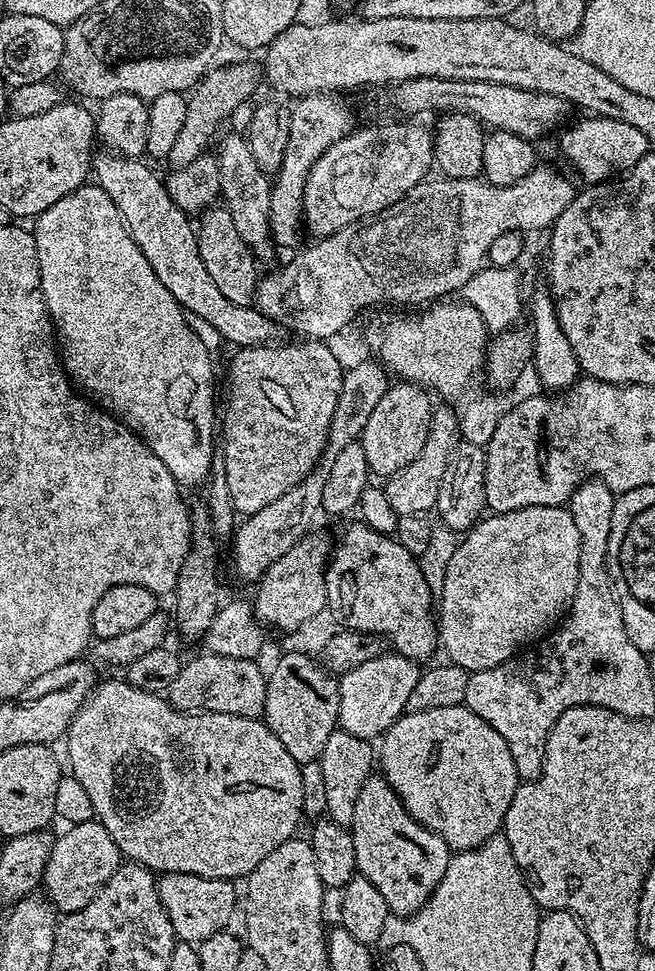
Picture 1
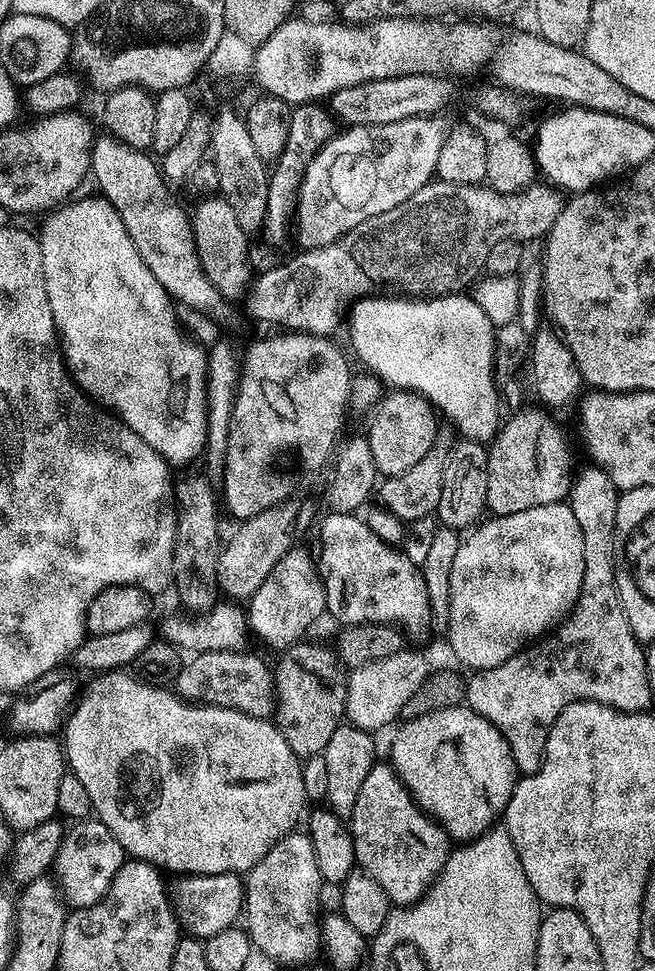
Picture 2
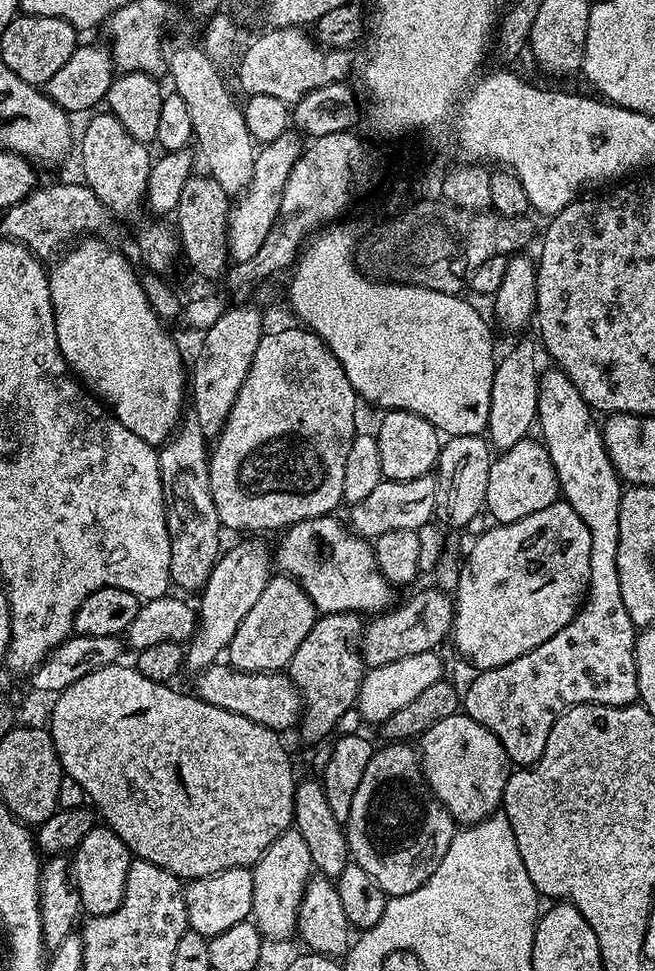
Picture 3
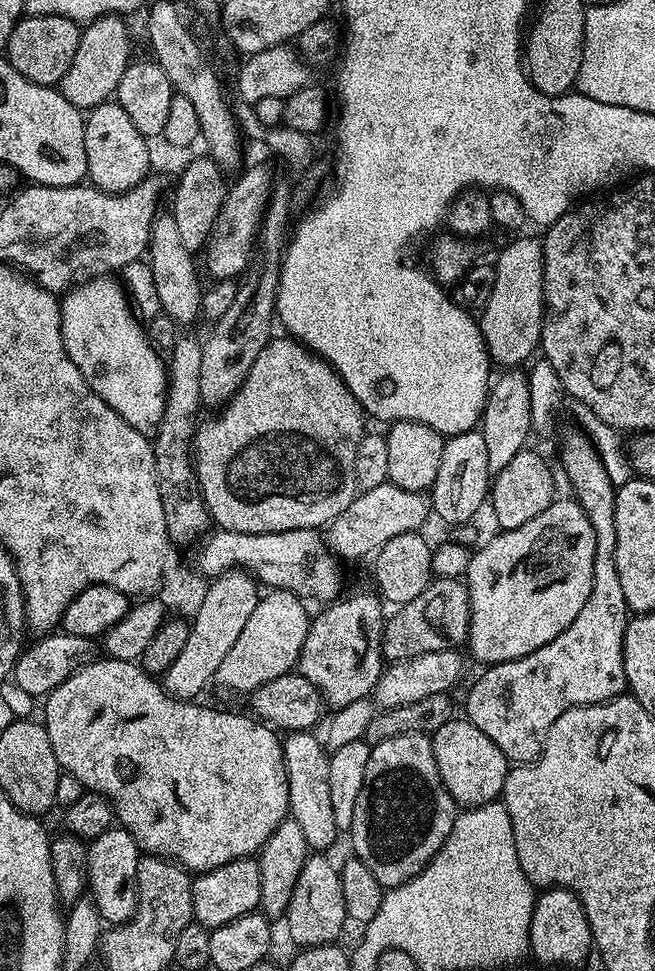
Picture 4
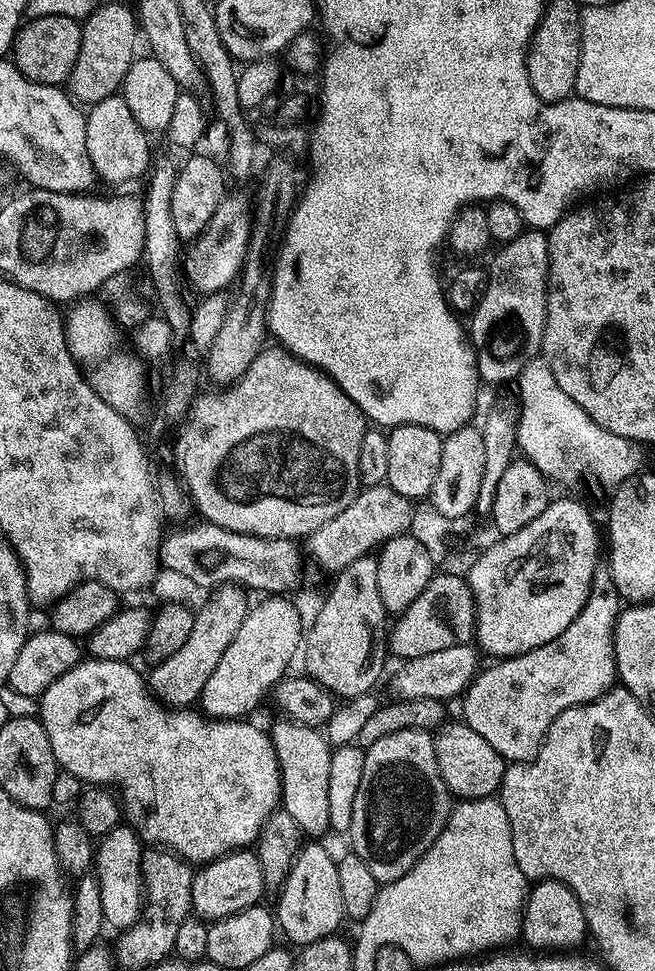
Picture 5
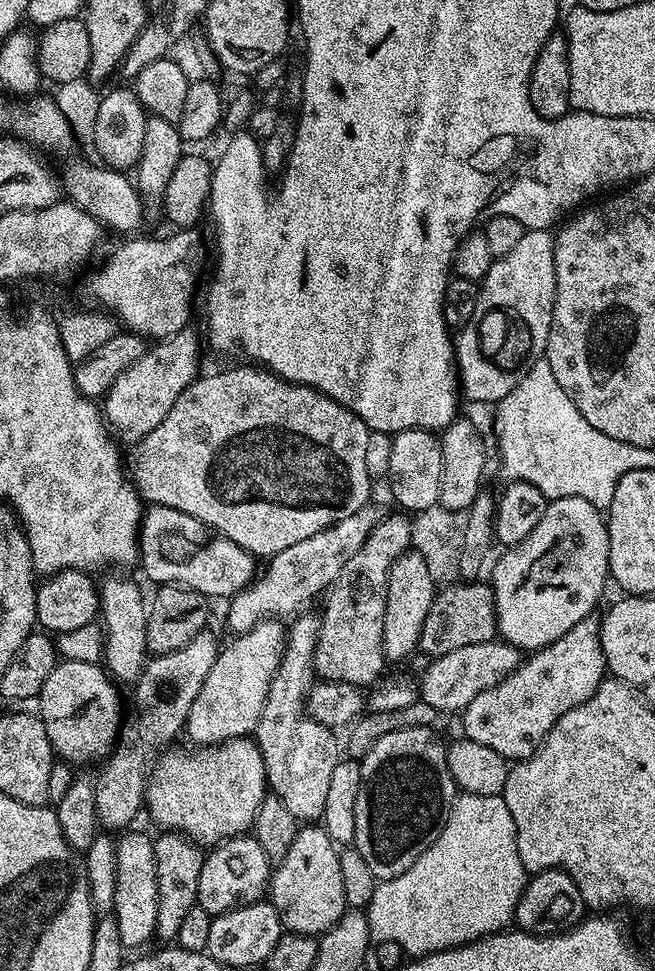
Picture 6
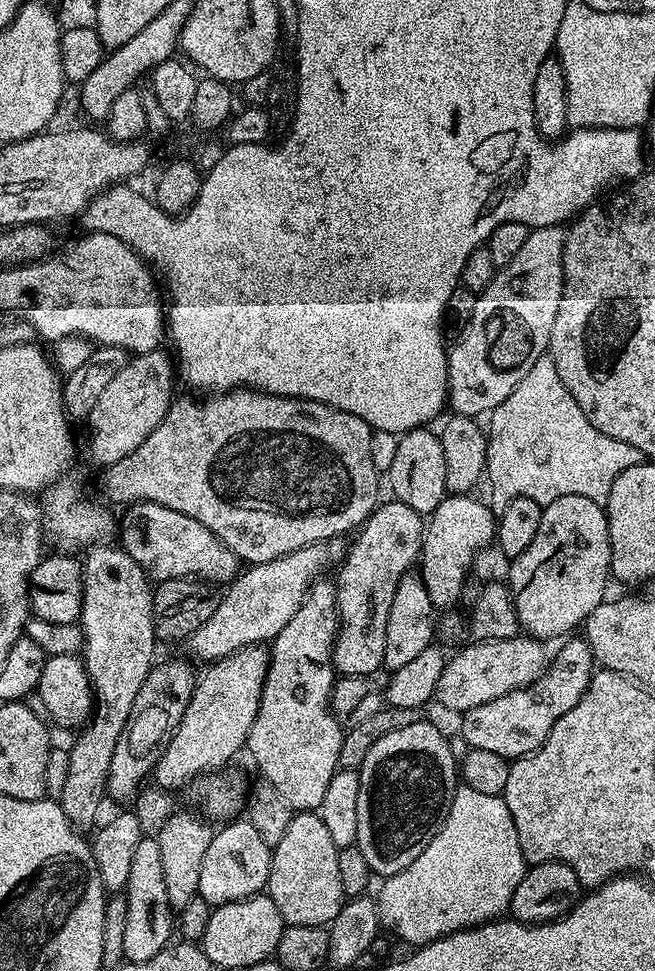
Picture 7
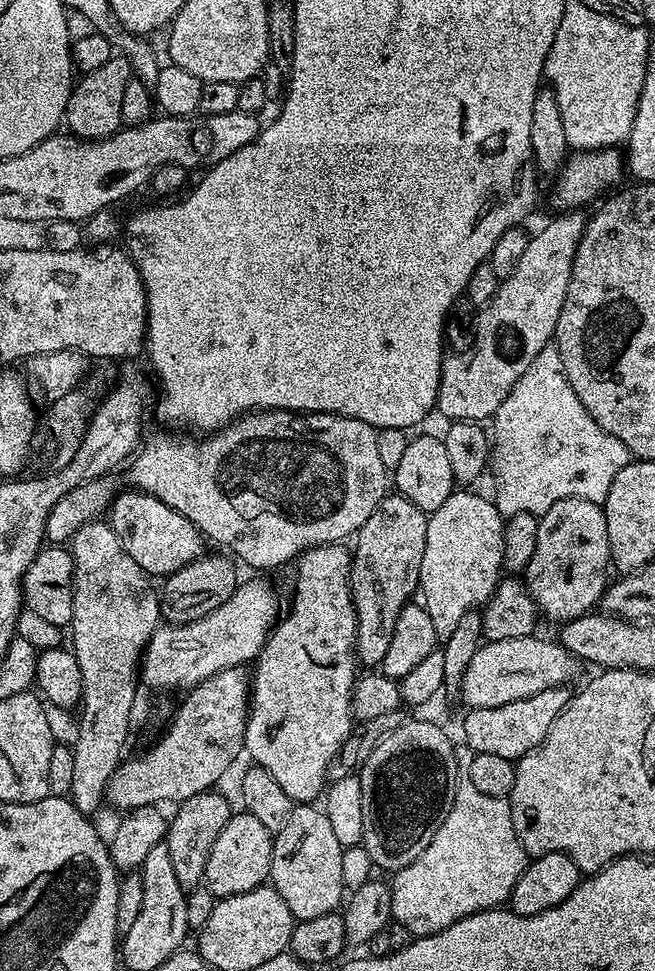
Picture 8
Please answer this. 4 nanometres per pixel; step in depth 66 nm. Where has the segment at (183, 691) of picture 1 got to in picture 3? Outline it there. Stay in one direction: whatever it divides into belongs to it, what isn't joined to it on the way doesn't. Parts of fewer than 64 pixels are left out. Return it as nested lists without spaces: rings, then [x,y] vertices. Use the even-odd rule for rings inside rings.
[[[217,662],[195,673],[194,679],[194,692],[201,700],[210,706],[242,714],[242,718],[250,718],[250,722],[258,722],[258,726],[266,726],[283,733],[284,728],[295,729],[300,723],[300,689],[294,686],[294,682],[283,671],[243,672],[227,662]]]

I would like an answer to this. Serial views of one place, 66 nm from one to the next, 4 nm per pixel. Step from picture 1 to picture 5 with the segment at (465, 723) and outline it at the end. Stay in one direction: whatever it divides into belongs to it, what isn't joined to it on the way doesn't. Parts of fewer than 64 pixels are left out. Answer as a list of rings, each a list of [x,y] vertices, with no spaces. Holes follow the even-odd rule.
[[[450,724],[441,727],[435,737],[438,770],[442,770],[446,786],[456,798],[486,800],[495,797],[504,777],[504,757],[498,754],[498,750],[494,750],[494,746],[490,746],[490,742],[486,742],[486,738],[481,738],[475,730],[470,730],[468,724]]]

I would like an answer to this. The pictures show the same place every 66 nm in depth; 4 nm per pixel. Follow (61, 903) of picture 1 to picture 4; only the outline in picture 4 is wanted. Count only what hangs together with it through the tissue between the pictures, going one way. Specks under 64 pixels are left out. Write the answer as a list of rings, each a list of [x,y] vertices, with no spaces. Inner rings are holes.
[[[113,826],[102,833],[97,840],[87,845],[88,870],[86,888],[93,903],[100,912],[102,921],[112,926],[123,926],[136,913],[136,879],[141,850],[126,829]]]

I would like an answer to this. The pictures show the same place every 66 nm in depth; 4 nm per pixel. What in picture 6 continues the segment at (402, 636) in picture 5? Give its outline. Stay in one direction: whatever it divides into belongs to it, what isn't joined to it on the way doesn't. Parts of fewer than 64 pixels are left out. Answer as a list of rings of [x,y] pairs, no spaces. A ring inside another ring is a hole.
[[[453,582],[445,583],[437,591],[436,597],[432,600],[430,610],[422,622],[422,634],[420,635],[421,653],[425,652],[428,658],[435,658],[442,654],[450,654],[450,650],[462,650],[462,646],[471,644],[486,644],[497,639],[496,630],[496,603],[492,593],[491,583],[484,582]]]

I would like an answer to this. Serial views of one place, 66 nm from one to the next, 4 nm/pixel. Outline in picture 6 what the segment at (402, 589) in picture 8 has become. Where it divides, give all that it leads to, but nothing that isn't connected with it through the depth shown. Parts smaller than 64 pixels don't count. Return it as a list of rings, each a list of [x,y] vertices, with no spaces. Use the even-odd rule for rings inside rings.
[[[407,515],[388,516],[379,521],[376,527],[362,542],[362,550],[342,567],[326,592],[328,601],[320,619],[320,633],[316,636],[316,675],[321,681],[350,682],[361,686],[376,683],[385,671],[386,661],[382,650],[382,618],[386,618],[386,586],[390,578],[390,568],[403,552],[412,545],[412,520]]]

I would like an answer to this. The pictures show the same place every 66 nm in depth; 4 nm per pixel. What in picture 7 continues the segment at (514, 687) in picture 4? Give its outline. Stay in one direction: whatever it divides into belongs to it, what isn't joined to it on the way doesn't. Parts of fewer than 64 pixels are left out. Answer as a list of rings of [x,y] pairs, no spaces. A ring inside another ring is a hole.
[[[568,638],[561,644],[564,645],[556,656],[554,652],[544,673],[533,684],[510,690],[510,694],[502,694],[502,698],[482,702],[482,706],[474,706],[463,713],[460,732],[468,748],[490,750],[490,754],[498,754],[511,762],[542,747],[554,722],[582,698],[594,671],[592,652],[583,639]]]

